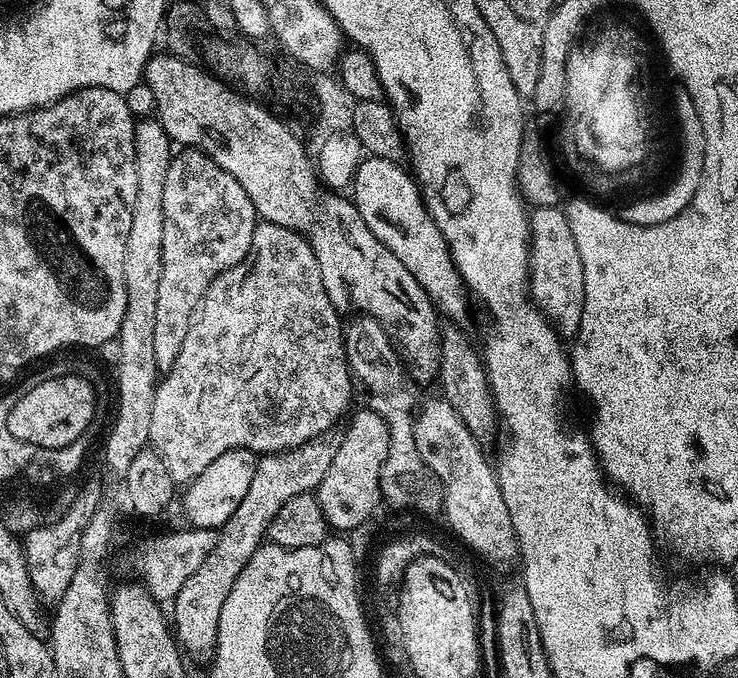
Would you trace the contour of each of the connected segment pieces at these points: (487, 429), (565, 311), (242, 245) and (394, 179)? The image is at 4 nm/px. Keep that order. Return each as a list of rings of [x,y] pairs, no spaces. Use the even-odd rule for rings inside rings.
[[[444,326],[440,330],[440,362],[438,377],[443,399],[456,408],[456,413],[466,422],[466,426],[477,438],[485,438],[492,432],[492,419],[497,419],[496,403],[492,401],[492,391],[488,385],[488,373],[484,370],[482,356],[472,349],[468,336],[460,326]]]
[[[563,207],[531,209],[530,295],[561,337],[575,337],[582,322],[584,279],[582,258],[578,258],[578,245],[574,242],[574,234],[570,234],[570,222]]]
[[[187,146],[181,147],[173,155],[170,170],[166,170],[166,186],[162,190],[162,214],[162,278],[158,278],[154,358],[157,369],[167,370],[174,366],[174,358],[178,358],[182,342],[186,342],[186,334],[190,334],[190,326],[196,319],[196,313],[204,302],[208,288],[222,273],[238,266],[246,258],[258,217],[254,202],[250,202],[246,190],[242,190],[241,184],[238,183],[238,178],[226,174],[222,166],[214,163],[200,149]]]
[[[369,155],[361,161],[353,175],[350,199],[358,214],[362,214],[366,226],[370,226],[374,238],[378,238],[378,242],[382,242],[382,246],[386,246],[386,250],[390,250],[390,254],[394,254],[394,258],[398,258],[398,262],[414,274],[437,309],[452,319],[449,321],[464,322],[460,320],[468,316],[466,285],[452,260],[446,238],[442,238],[442,230],[438,230],[424,204],[411,171],[403,163]]]

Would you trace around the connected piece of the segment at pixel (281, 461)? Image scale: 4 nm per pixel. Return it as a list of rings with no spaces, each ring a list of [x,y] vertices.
[[[324,438],[311,440],[287,452],[270,452],[257,459],[260,461],[252,468],[250,486],[246,494],[242,494],[238,510],[234,510],[234,514],[230,514],[230,518],[219,529],[214,550],[210,550],[210,554],[206,554],[206,562],[202,562],[202,566],[198,566],[198,570],[186,578],[171,605],[172,612],[170,608],[175,635],[194,651],[215,653],[222,602],[230,598],[230,590],[234,590],[234,582],[238,574],[242,574],[246,562],[250,562],[253,554],[265,543],[270,522],[274,522],[274,514],[278,514],[278,510],[282,510],[282,506],[286,506],[286,502],[290,502],[290,498],[297,494],[315,493],[322,478],[326,478],[334,451],[333,445],[328,445],[326,441]]]

